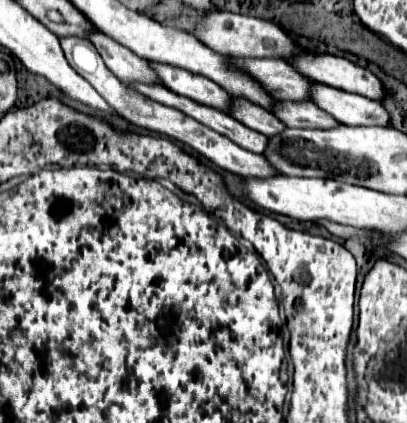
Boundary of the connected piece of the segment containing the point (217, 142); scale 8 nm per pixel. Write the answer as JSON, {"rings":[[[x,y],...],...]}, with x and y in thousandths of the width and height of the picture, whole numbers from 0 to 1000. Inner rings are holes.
{"rings":[[[155,87],[150,92],[150,111],[160,121],[160,135],[170,144],[170,154],[199,177],[209,182],[233,210],[238,220],[307,281],[317,281],[322,291],[342,296],[342,300],[356,300],[366,310],[381,310],[391,319],[415,319],[420,329],[430,333],[445,333],[464,348],[474,348],[489,366],[509,371],[514,381],[523,381],[533,395],[553,400],[553,404],[568,404],[568,409],[582,409],[592,418],[651,418],[651,414],[690,414],[686,404],[671,404],[671,395],[661,395],[661,385],[651,385],[651,371],[646,366],[631,366],[631,362],[617,362],[607,352],[592,352],[587,343],[577,343],[568,329],[558,329],[553,319],[538,319],[533,310],[494,296],[489,286],[479,281],[464,281],[464,272],[425,258],[425,253],[405,253],[396,243],[376,243],[376,234],[346,225],[342,215],[327,215],[317,201],[297,196],[253,149],[248,130],[238,125],[238,116],[209,97],[209,92],[194,92],[194,87]]]}

